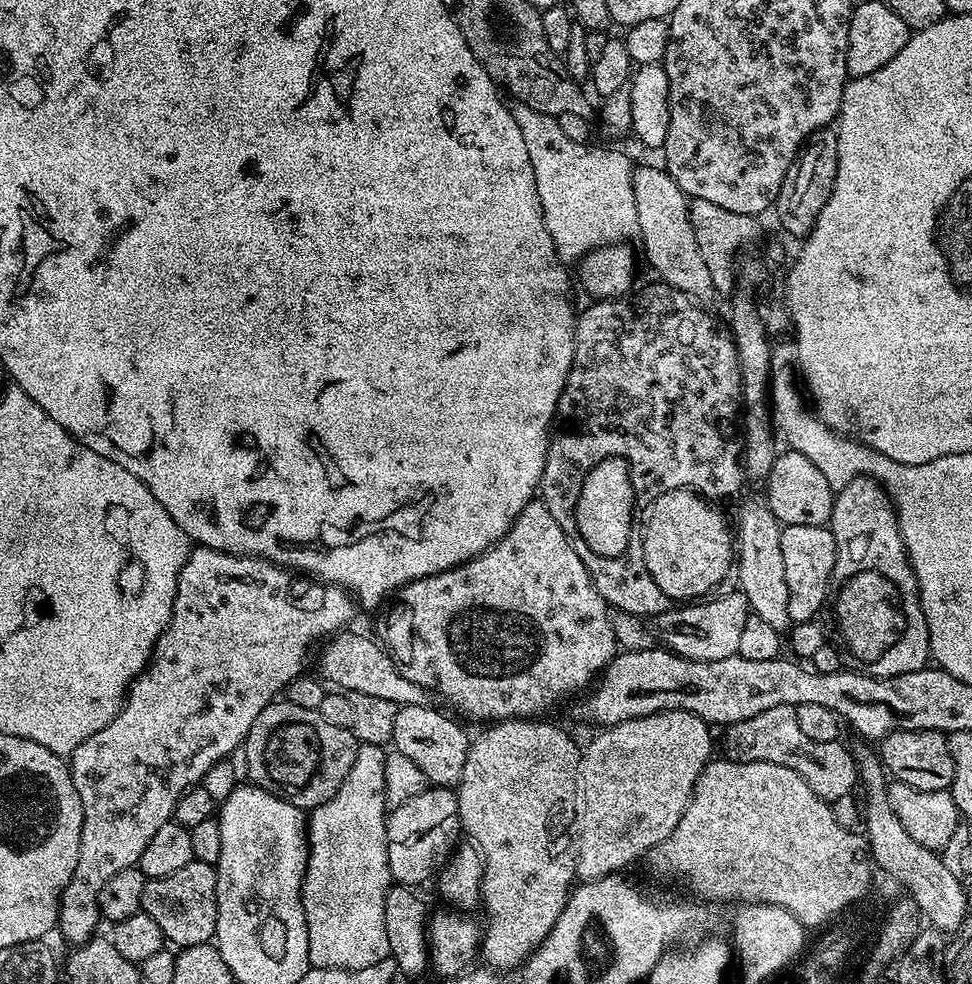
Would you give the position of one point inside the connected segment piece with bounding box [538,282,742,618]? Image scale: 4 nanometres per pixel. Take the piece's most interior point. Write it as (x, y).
(653, 382)

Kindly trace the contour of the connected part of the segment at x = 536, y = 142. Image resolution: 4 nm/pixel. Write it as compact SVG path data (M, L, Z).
M519 102L513 103L511 109L526 141L530 166L534 166L542 218L561 260L576 262L595 248L631 241L638 229L632 185L634 164L627 151L570 142L557 117L530 110L530 106Z

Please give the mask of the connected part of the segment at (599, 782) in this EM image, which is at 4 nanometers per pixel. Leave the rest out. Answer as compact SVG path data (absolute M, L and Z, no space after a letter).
M681 708L674 710L666 710L665 712L655 712L649 716L642 718L634 718L627 720L621 724L613 724L605 727L592 741L587 745L583 745L580 754L580 769L578 770L578 847L576 849L576 875L581 881L597 880L598 878L606 878L607 876L615 876L625 871L627 864L635 862L639 856L647 857L652 849L656 848L665 840L670 838L670 834L674 830L674 826L678 826L678 818L682 818L682 814L686 810L686 806L692 797L694 786L698 782L698 778L702 774L702 770L708 765L709 760L713 759L712 752L712 732L713 729L700 716L696 716L693 712L687 712Z

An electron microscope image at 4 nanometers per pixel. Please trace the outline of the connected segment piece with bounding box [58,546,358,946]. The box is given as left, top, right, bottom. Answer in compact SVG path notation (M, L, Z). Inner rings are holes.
M199 546L189 551L186 562L178 574L172 616L168 619L168 624L158 638L158 642L152 647L152 659L132 681L128 695L124 698L124 704L120 707L120 713L106 726L102 726L98 734L90 734L90 738L86 738L86 742L82 742L82 746L78 746L78 750L74 750L70 757L74 790L80 792L84 817L82 818L82 846L78 850L78 866L74 866L74 878L70 878L60 899L58 932L69 940L69 945L85 944L97 935L96 923L101 923L102 920L98 906L98 890L102 890L102 886L106 886L107 880L114 874L118 874L118 870L135 868L139 865L142 850L146 850L146 842L154 838L154 834L165 822L173 819L176 803L182 798L182 794L190 788L197 787L203 781L204 775L216 763L227 761L233 750L243 745L254 718L258 718L258 714L262 714L262 710L266 710L266 706L287 689L291 680L305 675L304 663L308 660L308 651L311 650L312 644L319 645L329 634L339 634L351 625L348 623L351 622L352 615L358 612L358 608L353 597L343 588L335 584L308 582L312 584L304 584L300 592L296 592L295 586L292 585L292 576L293 573L289 569L281 568L279 564L271 564L269 560L261 560L258 556L235 556L229 552L219 552L213 548Z

